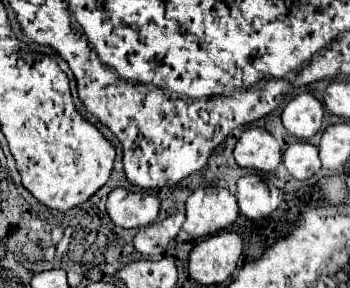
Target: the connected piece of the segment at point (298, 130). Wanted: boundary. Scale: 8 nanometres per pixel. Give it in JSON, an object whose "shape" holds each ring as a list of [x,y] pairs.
{"shape":[[[310,93],[296,95],[282,111],[282,123],[286,131],[302,141],[308,141],[312,135],[318,133],[322,117],[324,117],[324,107]]]}

